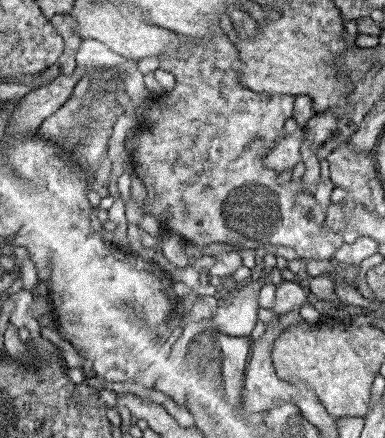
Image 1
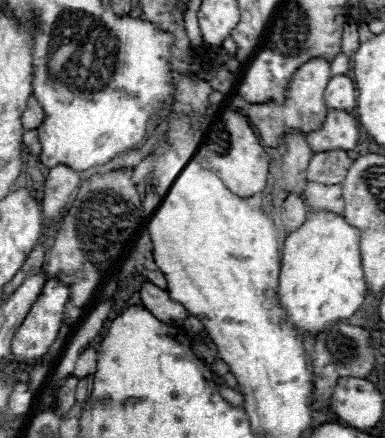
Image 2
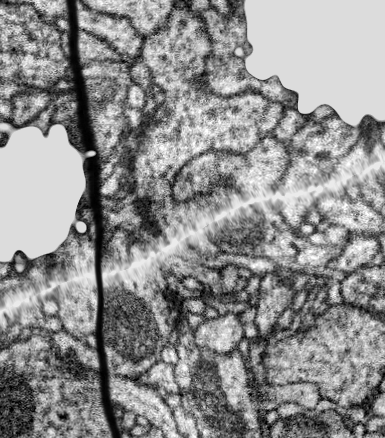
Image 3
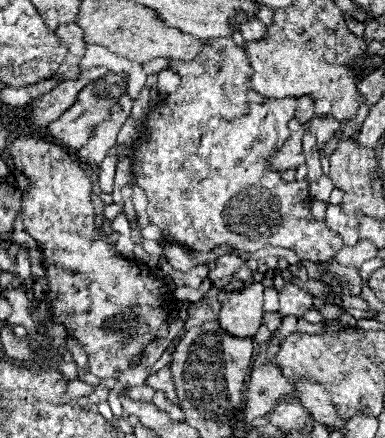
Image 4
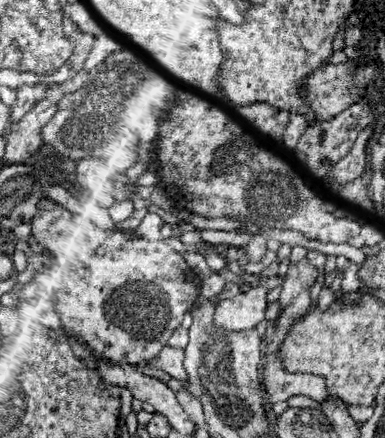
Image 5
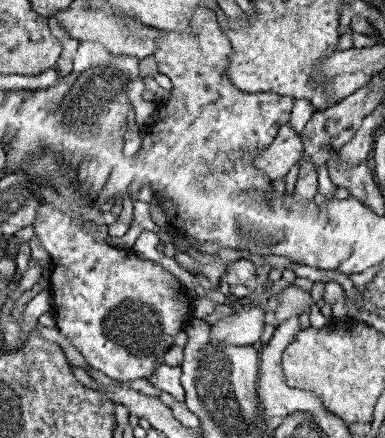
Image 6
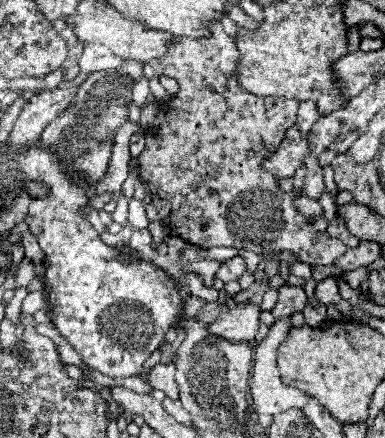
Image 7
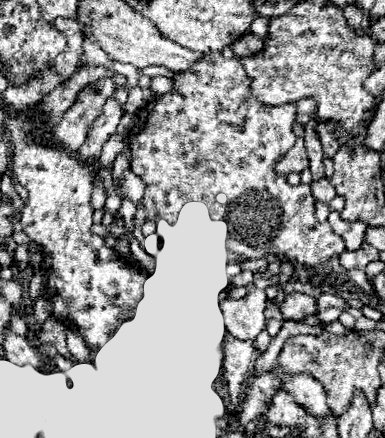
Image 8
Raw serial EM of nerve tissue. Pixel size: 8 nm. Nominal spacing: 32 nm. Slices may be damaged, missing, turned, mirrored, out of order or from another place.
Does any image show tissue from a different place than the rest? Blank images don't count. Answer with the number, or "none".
2

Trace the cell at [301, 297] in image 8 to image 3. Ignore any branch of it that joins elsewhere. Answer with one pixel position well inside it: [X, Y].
[279, 299]

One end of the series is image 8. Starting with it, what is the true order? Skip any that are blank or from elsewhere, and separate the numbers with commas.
8, 4, 1, 7, 6, 5, 3

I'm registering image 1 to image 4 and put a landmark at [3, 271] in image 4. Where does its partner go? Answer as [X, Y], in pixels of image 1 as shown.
[8, 271]

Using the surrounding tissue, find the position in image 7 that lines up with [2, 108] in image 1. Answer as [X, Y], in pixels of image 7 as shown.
[6, 112]

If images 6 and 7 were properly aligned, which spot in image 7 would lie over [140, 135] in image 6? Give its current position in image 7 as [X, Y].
[146, 137]

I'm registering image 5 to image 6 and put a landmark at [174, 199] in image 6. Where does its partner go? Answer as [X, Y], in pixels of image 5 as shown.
[178, 183]

